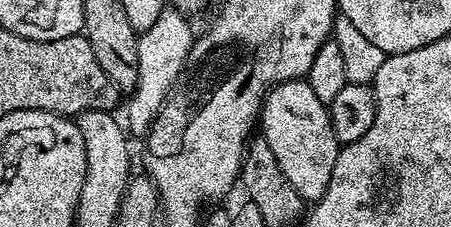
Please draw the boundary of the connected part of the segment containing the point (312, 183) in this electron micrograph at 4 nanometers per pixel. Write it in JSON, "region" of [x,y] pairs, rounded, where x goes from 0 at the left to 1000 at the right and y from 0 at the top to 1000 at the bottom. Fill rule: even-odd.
{"region":[[[676,348],[634,357],[594,401],[583,445],[579,595],[596,630],[650,841],[659,841],[674,890],[707,885],[712,859],[721,859],[721,824],[729,824],[729,771],[738,771],[738,718],[747,718],[756,643],[738,577],[727,467],[694,419],[694,383],[685,383]]]}

